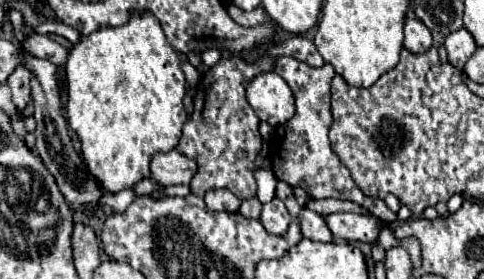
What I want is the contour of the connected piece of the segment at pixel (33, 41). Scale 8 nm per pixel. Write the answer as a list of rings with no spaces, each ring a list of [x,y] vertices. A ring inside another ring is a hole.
[[[30,32],[26,34],[22,40],[20,40],[20,48],[34,56],[34,58],[42,58],[42,60],[48,60],[52,64],[64,64],[66,62],[66,56],[68,56],[68,50],[64,46],[60,46],[58,42],[50,40],[48,36],[40,36],[36,32]]]

